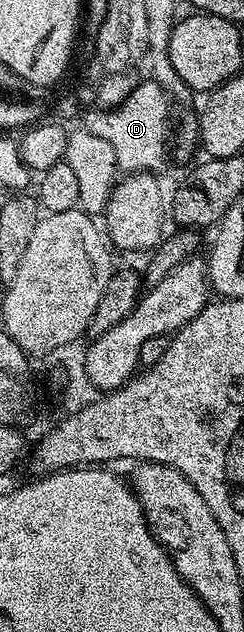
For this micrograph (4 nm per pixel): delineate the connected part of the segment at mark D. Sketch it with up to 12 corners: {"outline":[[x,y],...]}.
{"outline":[[154,80],[110,112],[86,111],[125,174],[171,156],[170,93]]}

